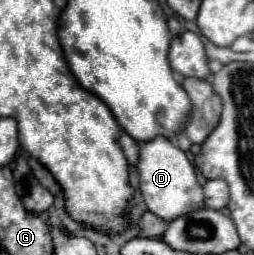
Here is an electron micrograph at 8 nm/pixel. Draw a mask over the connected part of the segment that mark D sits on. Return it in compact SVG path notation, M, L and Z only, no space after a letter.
M156 136L152 140L140 142L140 156L136 170L140 176L140 192L144 196L148 210L164 218L166 222L178 218L180 214L186 214L188 210L204 206L202 186L196 180L196 170L186 158L186 154L176 144L172 144L170 138Z

